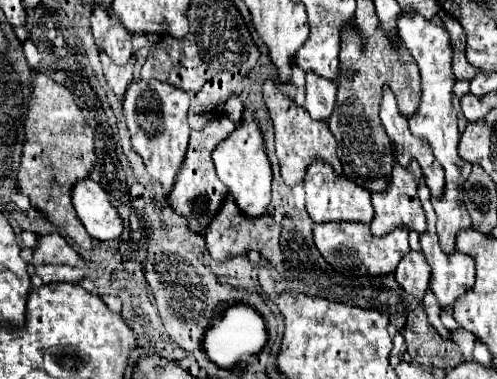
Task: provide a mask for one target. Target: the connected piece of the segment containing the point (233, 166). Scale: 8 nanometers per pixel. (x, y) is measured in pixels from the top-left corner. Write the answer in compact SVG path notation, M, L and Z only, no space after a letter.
M240 122L236 132L222 140L212 152L212 160L216 166L216 174L222 184L228 186L230 196L238 204L240 212L246 218L258 218L268 212L270 204L270 184L272 184L272 168L262 144L262 132L256 122Z

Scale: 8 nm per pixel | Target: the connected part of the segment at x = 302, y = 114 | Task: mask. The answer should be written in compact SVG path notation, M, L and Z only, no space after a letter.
M266 80L264 82L264 100L266 106L270 110L270 118L274 124L274 134L276 134L276 156L280 162L280 174L286 186L294 186L294 184L302 184L306 168L316 160L324 160L326 164L330 164L334 168L336 174L342 174L342 164L336 156L336 140L332 136L332 132L328 130L326 122L318 122L312 120L310 114L304 108L298 108L294 104L294 100L290 100L288 96L284 96L278 88L276 82Z

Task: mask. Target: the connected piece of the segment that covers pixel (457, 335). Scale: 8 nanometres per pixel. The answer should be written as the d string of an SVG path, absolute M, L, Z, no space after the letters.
M456 330L452 332L452 340L462 348L462 356L464 360L474 360L472 358L472 350L474 350L474 344L476 344L476 336L472 332L466 332L466 330Z

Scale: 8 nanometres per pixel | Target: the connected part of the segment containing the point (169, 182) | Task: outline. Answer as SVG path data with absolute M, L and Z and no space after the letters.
M138 80L130 84L122 104L126 126L130 130L130 144L142 156L146 172L156 182L162 184L166 194L172 190L188 150L188 138L190 138L190 128L186 122L188 102L190 98L186 96L186 92L170 84L162 84L158 80L150 80L150 82Z

